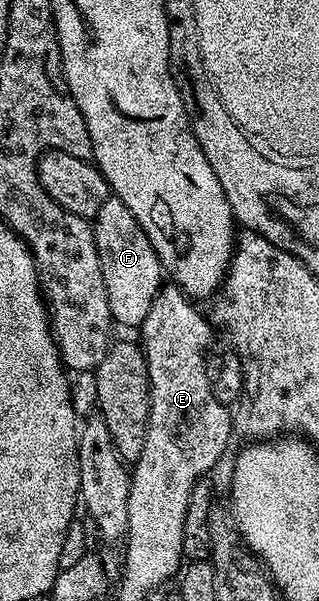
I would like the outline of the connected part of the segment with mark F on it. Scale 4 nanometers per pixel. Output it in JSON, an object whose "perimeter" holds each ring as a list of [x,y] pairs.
{"perimeter":[[[109,195],[108,200],[102,202],[102,210],[98,210],[91,225],[113,321],[119,327],[121,324],[124,328],[139,329],[146,314],[150,314],[150,306],[162,287],[158,254],[142,226],[136,221],[136,215],[117,196]]]}

